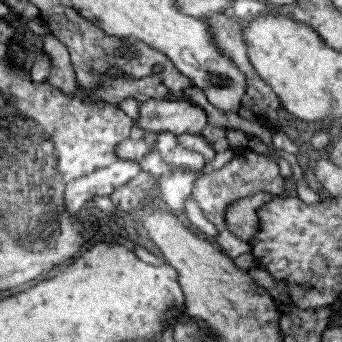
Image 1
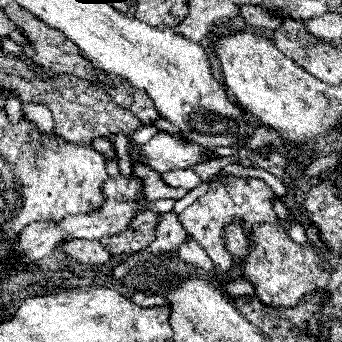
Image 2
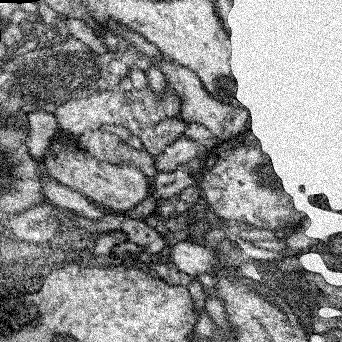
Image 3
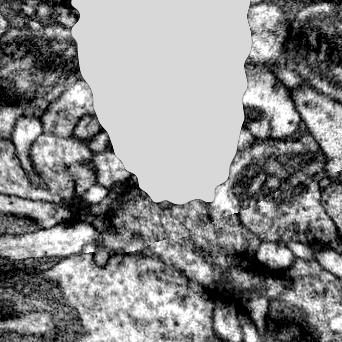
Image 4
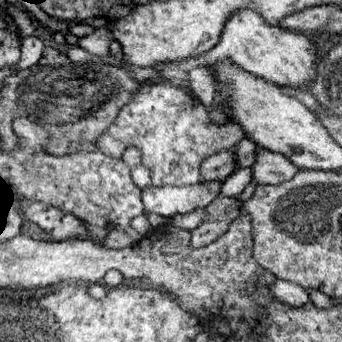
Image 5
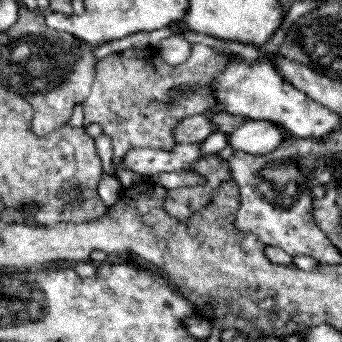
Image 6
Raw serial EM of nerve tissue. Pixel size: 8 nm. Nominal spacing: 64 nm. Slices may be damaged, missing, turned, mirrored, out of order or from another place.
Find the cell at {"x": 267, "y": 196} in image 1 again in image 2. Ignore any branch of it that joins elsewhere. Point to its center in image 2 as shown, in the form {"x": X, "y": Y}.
{"x": 236, "y": 239}

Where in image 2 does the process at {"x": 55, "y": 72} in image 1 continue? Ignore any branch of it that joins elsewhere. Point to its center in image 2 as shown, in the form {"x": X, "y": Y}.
{"x": 39, "y": 113}

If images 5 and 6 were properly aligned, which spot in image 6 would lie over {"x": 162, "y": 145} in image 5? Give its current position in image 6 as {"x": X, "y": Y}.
{"x": 126, "y": 114}

